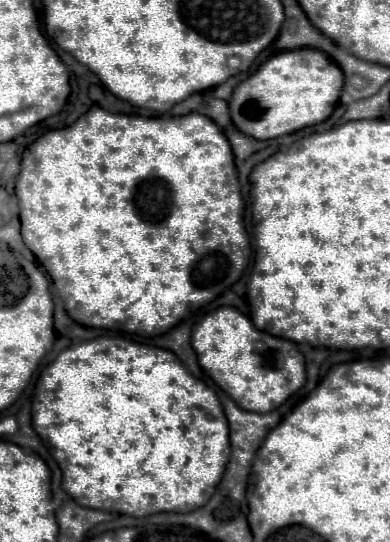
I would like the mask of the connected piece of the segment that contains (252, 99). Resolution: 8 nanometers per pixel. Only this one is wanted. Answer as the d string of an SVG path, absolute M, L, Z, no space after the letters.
M314 48L288 50L266 60L252 76L242 80L228 104L234 126L256 140L270 140L306 126L324 122L342 92L344 74L338 64Z

